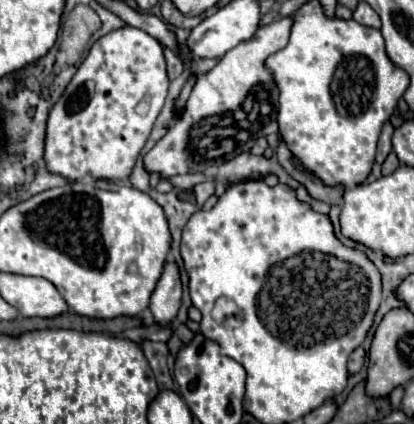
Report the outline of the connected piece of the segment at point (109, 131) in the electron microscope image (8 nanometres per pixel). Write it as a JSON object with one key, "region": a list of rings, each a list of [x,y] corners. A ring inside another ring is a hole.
{"region":[[[124,26],[120,30],[114,30],[100,40],[94,42],[90,48],[86,60],[80,64],[76,76],[60,96],[60,100],[54,104],[50,118],[48,118],[48,134],[46,134],[46,162],[48,170],[54,174],[62,174],[70,180],[82,180],[82,178],[102,178],[126,184],[134,162],[146,144],[150,130],[154,126],[156,116],[160,114],[166,94],[168,94],[168,74],[166,74],[166,60],[164,50],[156,38],[146,34],[144,30],[138,30],[134,26]],[[144,96],[150,96],[150,106],[144,114],[138,112],[138,104]]]}

